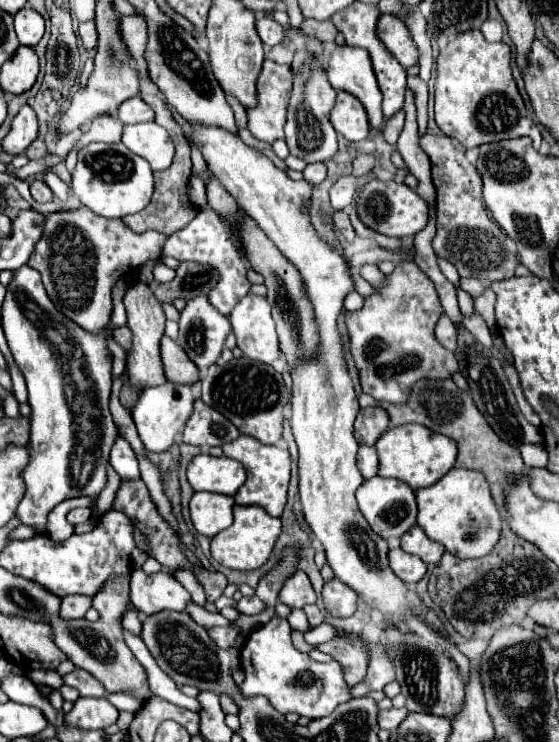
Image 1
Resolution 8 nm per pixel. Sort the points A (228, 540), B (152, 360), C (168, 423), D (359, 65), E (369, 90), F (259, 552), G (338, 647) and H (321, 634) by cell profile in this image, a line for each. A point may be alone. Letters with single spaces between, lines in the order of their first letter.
A F
B
C
D E
G
H

